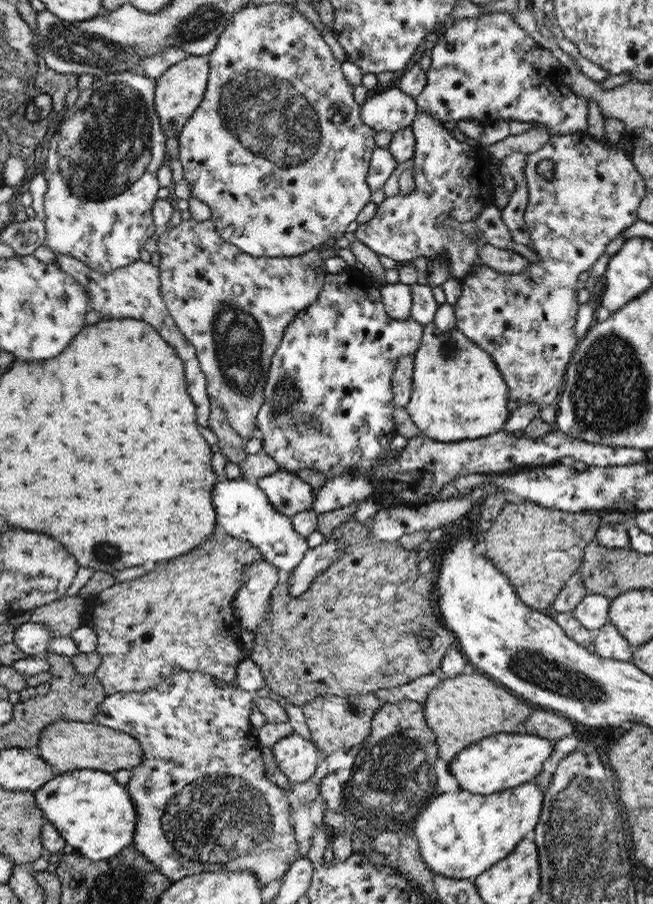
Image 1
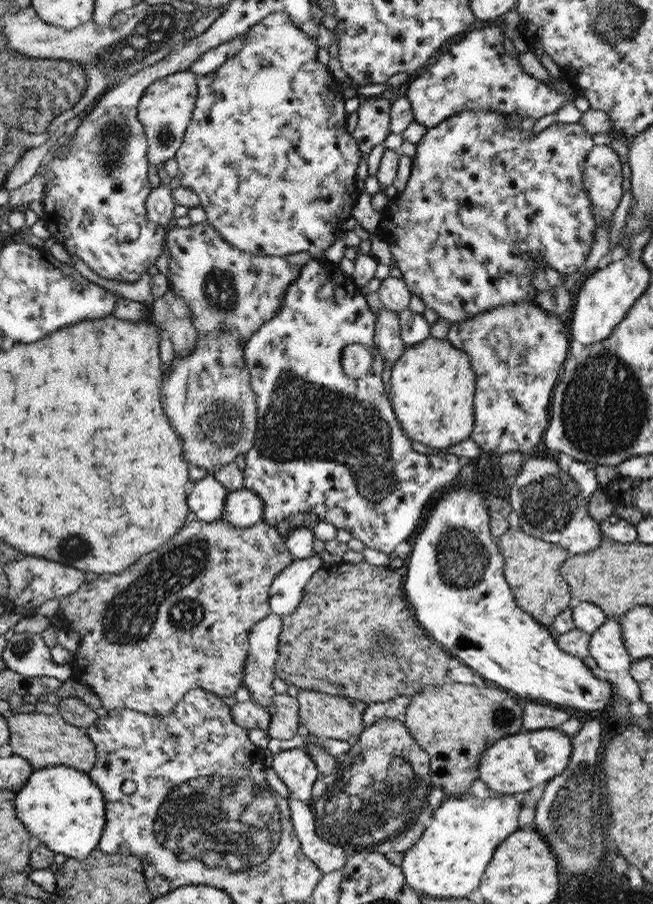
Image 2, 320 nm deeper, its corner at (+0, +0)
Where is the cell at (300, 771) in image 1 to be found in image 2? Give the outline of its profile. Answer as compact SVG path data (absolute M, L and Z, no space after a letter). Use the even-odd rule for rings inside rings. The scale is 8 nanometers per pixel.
M294 748L270 756L272 768L282 783L288 787L292 796L308 800L312 796L312 786L318 778L319 768L306 750Z

